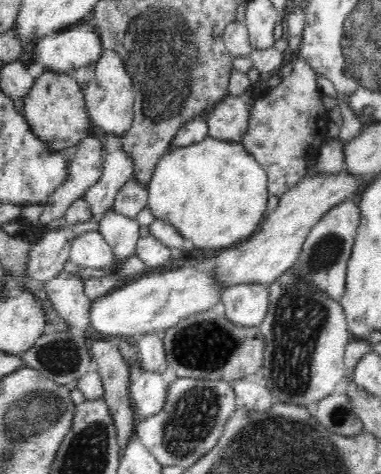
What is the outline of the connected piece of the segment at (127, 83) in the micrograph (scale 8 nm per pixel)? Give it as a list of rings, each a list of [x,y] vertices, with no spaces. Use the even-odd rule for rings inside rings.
[[[103,50],[101,58],[94,64],[94,78],[83,88],[90,121],[107,134],[126,135],[133,122],[134,85],[130,75],[125,70],[122,59],[112,50]]]

